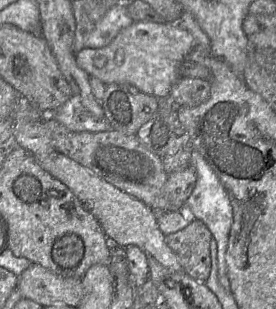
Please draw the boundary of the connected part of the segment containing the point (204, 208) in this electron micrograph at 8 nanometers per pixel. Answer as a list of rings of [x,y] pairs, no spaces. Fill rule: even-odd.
[[[191,150],[190,165],[196,170],[196,183],[192,193],[186,201],[187,209],[196,219],[203,221],[217,242],[218,281],[229,292],[230,281],[227,272],[225,253],[228,245],[229,232],[233,222],[233,210],[228,194],[218,176],[196,150]]]

